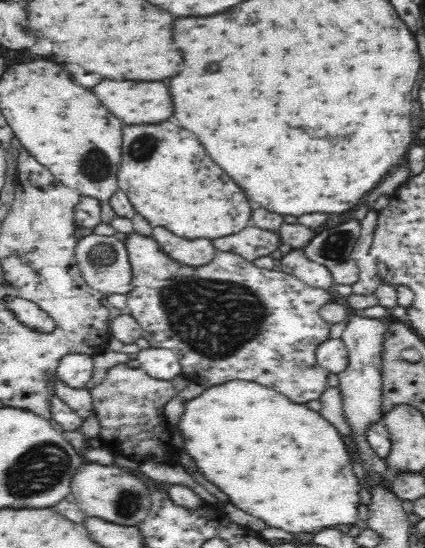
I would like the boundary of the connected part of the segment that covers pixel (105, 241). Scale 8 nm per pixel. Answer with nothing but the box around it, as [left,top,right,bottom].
[75,233,135,297]

